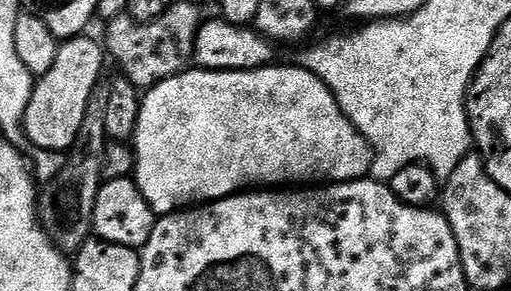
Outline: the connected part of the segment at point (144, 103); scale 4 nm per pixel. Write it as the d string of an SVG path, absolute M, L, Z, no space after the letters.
M269 64L258 70L202 70L189 68L183 74L176 74L151 87L143 95L140 103L140 115L134 135L134 181L142 196L157 214L174 214L178 210L191 208L197 204L217 202L219 198L228 198L231 194L239 194L249 188L288 188L293 184L331 184L334 182L354 182L363 178L372 169L372 147L368 145L358 132L358 128L342 112L338 100L318 80L316 74L303 70L299 64L292 66L276 66Z

